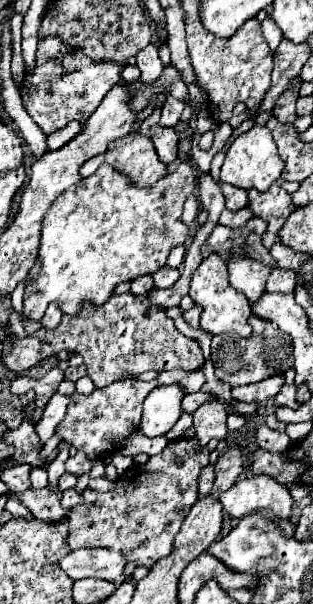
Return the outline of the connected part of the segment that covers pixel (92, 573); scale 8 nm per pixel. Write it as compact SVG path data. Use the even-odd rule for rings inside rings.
M84 548L74 550L60 560L60 568L72 578L104 578L114 584L122 584L128 580L124 574L126 560L120 552L108 548Z

